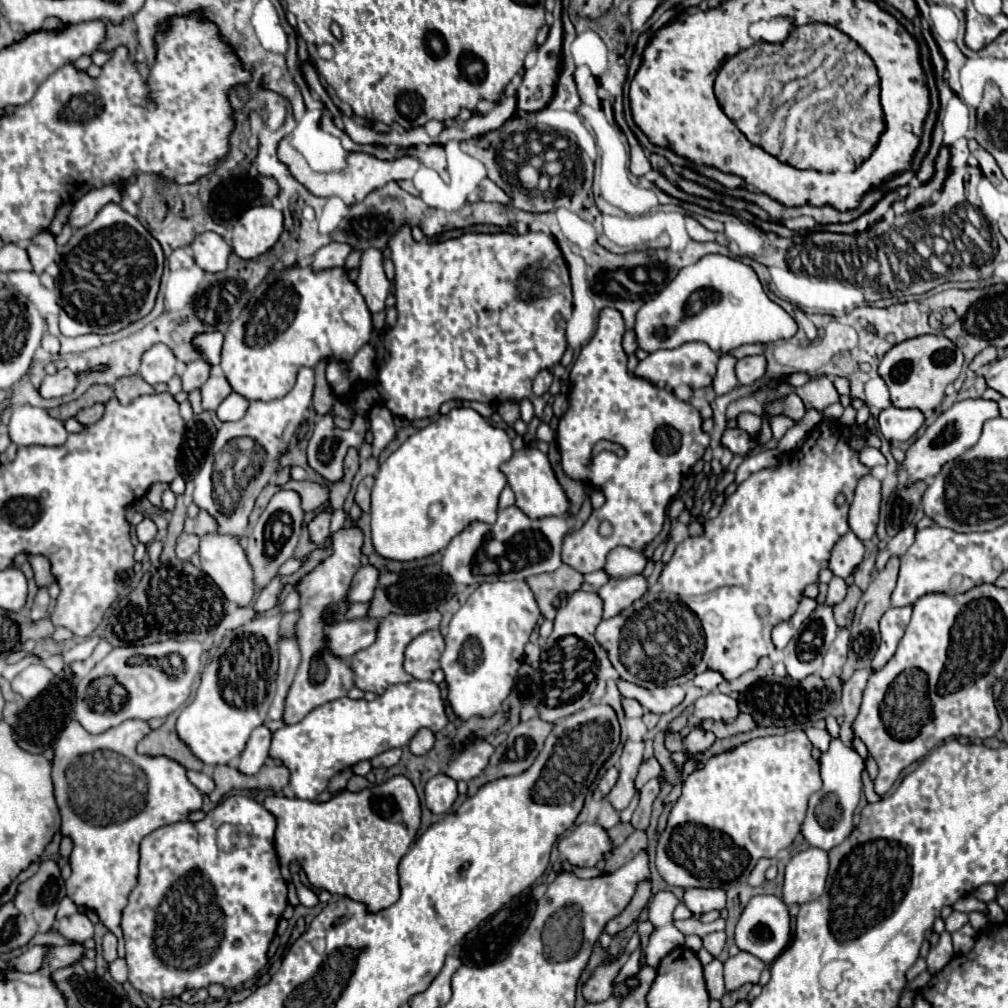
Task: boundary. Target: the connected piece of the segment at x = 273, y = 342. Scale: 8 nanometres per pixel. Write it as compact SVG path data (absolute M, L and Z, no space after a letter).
M287 267L279 273L271 273L251 297L249 305L231 323L225 333L221 369L235 393L247 401L271 401L287 395L295 383L299 367L315 367L321 357L325 359L349 359L371 339L371 313L357 291L355 283L347 279L343 267L313 273L311 267Z

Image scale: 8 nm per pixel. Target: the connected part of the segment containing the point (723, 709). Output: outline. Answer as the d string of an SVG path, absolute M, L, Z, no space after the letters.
M707 693L695 701L695 715L699 719L713 719L723 723L733 723L739 717L739 705L733 697L723 693Z

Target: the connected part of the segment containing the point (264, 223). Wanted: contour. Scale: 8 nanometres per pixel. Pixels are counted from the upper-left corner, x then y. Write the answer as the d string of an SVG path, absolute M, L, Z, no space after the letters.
M273 205L253 207L233 227L231 247L241 259L255 259L269 251L283 233L283 213Z

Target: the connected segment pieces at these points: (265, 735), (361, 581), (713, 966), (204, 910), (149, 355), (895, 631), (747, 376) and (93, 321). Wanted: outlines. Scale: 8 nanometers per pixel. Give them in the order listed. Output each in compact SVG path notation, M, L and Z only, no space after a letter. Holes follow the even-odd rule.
M263 725L257 727L251 733L243 753L239 755L237 769L243 775L255 775L265 765L265 761L269 759L269 745L271 745L271 731Z
M367 565L367 567L361 567L357 573L359 575L347 593L347 603L367 603L373 597L373 591L377 587L379 571L375 567Z
M713 959L709 965L705 965L705 979L709 995L713 999L721 999L725 995L725 987L723 987L723 963L719 959Z
M231 795L201 821L165 825L141 841L137 885L121 917L129 983L139 993L165 1001L177 999L187 989L201 989L213 983L233 989L253 979L267 965L269 943L287 907L287 883L279 871L273 835L275 819L263 803L247 795ZM239 821L251 825L251 845L247 849L221 851L217 847L217 829L225 823L239 825Z
M153 345L151 349L147 349L141 357L141 367L139 367L139 375L149 383L167 383L173 375L175 375L175 355L171 353L171 349L167 345Z
M913 605L909 607L891 607L889 611L885 611L885 615L879 621L879 629L881 629L881 643L879 643L879 651L873 657L871 667L873 669L881 669L895 653L897 643L911 619L911 611Z
M751 355L751 357L739 359L735 365L735 375L741 385L751 385L753 381L757 381L765 375L765 357Z
M117 203L105 205L89 225L73 233L73 237L61 251L61 261L59 261L61 275L57 279L59 305L65 311L61 313L61 323L59 323L61 333L67 337L77 337L87 333L115 333L143 319L155 305L159 279L163 273L163 259L165 257L159 243L135 217L125 213Z

